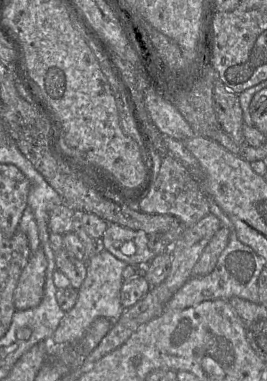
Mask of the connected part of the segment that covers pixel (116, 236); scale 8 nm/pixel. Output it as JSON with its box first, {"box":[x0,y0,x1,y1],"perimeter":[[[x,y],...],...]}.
{"box":[100,223,156,266],"perimeter":[[[108,223],[100,239],[103,247],[128,265],[147,266],[156,256],[148,247],[148,234],[116,223]]]}

